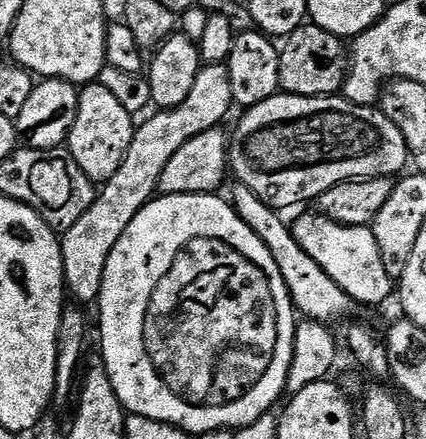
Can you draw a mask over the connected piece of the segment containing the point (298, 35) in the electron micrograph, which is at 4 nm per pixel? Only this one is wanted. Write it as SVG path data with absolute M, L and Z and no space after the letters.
M306 23L298 27L280 46L280 92L300 97L327 97L336 94L344 86L347 72L347 49L342 38L323 31L318 25Z

